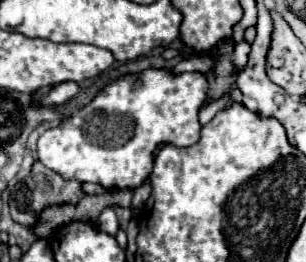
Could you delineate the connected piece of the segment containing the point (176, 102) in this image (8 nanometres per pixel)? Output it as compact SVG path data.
M149 68L149 70L145 70L145 72L137 74L137 76L133 76L133 74L123 76L123 78L119 78L117 82L109 84L107 88L103 88L103 92L101 92L99 96L95 96L93 102L87 104L85 108L81 108L75 116L63 120L63 122L61 122L59 126L55 126L55 128L49 128L49 130L39 138L39 142L37 142L37 156L39 156L39 162L41 162L43 166L47 166L49 170L57 172L59 176L63 176L65 180L77 180L77 182L81 182L81 184L83 184L83 182L93 182L93 184L101 184L101 186L107 188L107 190L135 190L135 188L139 188L141 184L147 182L149 172L151 172L151 164L153 164L153 154L155 154L155 150L157 150L159 144L171 144L171 146L177 146L177 148L187 148L187 146L191 146L191 144L197 142L197 132L199 132L199 128L201 128L201 126L199 126L199 120L197 120L197 112L199 112L199 108L203 106L205 96L207 96L207 80L205 80L205 76L203 76L201 72L185 72L185 74L175 76L175 74L171 74L169 70L153 70L153 68Z

